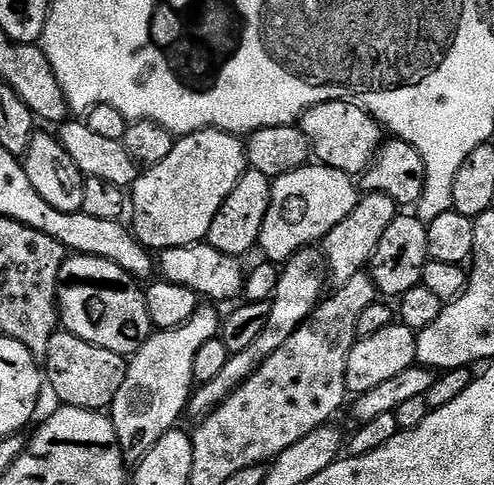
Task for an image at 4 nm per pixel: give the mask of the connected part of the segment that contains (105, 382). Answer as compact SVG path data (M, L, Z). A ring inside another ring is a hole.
M63 328L57 329L56 334L50 336L50 348L46 348L46 356L42 360L47 389L49 386L56 393L57 403L97 412L107 411L111 407L114 396L118 396L118 388L122 388L122 380L126 380L127 367L128 358L125 355L110 352L110 348L98 348L98 344L90 344Z

